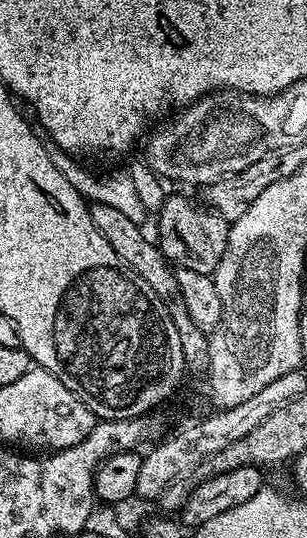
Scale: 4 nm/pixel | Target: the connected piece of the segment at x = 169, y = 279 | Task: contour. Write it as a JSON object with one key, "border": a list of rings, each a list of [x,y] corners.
{"border":[[[93,203],[89,205],[89,214],[95,227],[99,227],[103,239],[107,239],[107,243],[111,243],[115,255],[119,255],[119,259],[123,259],[123,263],[127,263],[127,267],[131,267],[131,271],[139,274],[151,286],[151,291],[155,291],[155,295],[159,295],[159,299],[169,308],[169,314],[175,323],[175,331],[179,331],[179,347],[183,347],[186,370],[207,368],[209,365],[209,341],[205,338],[208,337],[206,330],[200,329],[191,319],[191,315],[187,315],[187,307],[181,301],[181,292],[177,286],[174,266],[161,254],[160,249],[151,240],[150,234],[148,237],[140,224],[127,219],[127,216],[123,215],[118,208]]]}

